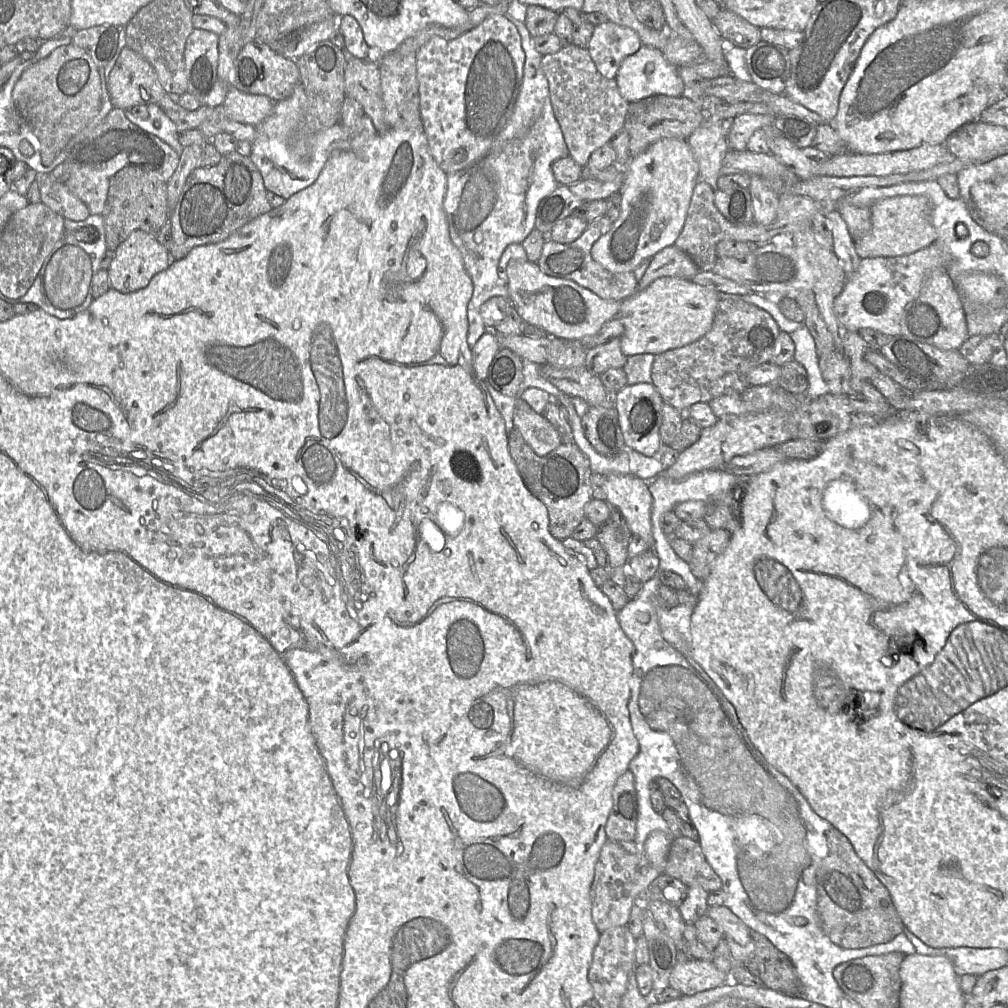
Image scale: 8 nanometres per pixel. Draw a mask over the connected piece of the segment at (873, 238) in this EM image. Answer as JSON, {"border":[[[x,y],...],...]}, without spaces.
{"border":[[[924,195],[881,199],[870,207],[870,214],[870,231],[854,241],[856,252],[862,259],[908,255],[935,243],[937,232],[932,224],[931,203]]]}

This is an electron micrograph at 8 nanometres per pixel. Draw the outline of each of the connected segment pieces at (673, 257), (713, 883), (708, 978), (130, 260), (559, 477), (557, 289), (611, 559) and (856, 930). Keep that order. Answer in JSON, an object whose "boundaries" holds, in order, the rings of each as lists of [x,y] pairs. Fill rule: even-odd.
{"boundaries":[[[[669,246],[657,252],[638,284],[638,291],[644,290],[661,277],[676,277],[692,281],[700,272],[692,258],[676,246]]],[[[690,838],[673,840],[664,873],[688,887],[699,886],[707,892],[722,889],[722,880],[708,863],[700,843]]],[[[688,959],[677,962],[670,978],[670,987],[682,995],[693,995],[723,985],[730,975],[720,971],[711,961]]],[[[142,230],[133,231],[115,250],[108,268],[110,288],[121,293],[132,293],[148,285],[157,273],[167,269],[172,262],[169,250],[155,236]]],[[[516,428],[508,432],[508,447],[525,486],[547,508],[551,535],[560,541],[571,537],[575,528],[585,518],[586,503],[592,499],[589,459],[575,443],[562,443],[549,454],[539,456]]],[[[528,260],[509,262],[506,276],[508,297],[523,321],[557,338],[582,341],[598,333],[620,311],[621,301],[604,300],[571,280],[548,276]]],[[[612,508],[610,517],[599,527],[596,539],[607,554],[609,569],[627,567],[629,560],[628,545],[632,533],[623,515]]],[[[836,828],[827,833],[828,855],[816,869],[818,915],[824,933],[845,949],[860,949],[892,941],[904,933],[899,916],[886,886],[857,855],[850,841]]]]}

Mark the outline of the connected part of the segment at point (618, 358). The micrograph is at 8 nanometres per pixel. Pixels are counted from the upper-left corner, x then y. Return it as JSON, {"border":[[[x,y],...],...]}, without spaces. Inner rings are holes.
{"border":[[[620,340],[588,349],[584,367],[594,375],[600,375],[610,368],[624,368],[627,357],[621,351]]]}

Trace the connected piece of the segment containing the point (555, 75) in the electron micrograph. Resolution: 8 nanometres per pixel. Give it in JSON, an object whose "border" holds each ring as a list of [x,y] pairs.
{"border":[[[575,44],[543,56],[541,67],[548,80],[552,107],[569,155],[585,167],[596,149],[610,143],[623,130],[629,102],[620,94],[616,80],[602,76],[588,50]]]}

